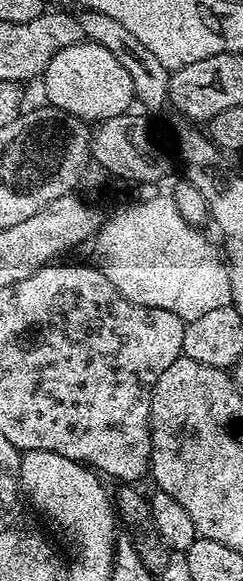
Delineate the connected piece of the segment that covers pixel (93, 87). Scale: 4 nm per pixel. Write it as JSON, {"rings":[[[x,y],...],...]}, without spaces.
{"rings":[[[87,39],[74,47],[66,47],[66,51],[58,51],[46,67],[42,84],[48,96],[47,104],[53,109],[61,109],[69,117],[77,117],[79,121],[99,123],[114,119],[129,112],[134,105],[130,74],[114,55],[110,55],[110,51],[106,51],[106,47]]]}

